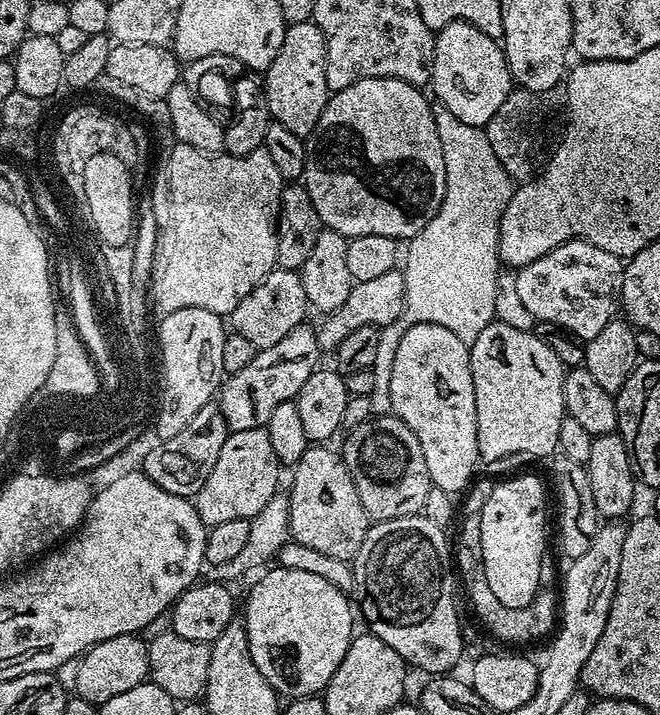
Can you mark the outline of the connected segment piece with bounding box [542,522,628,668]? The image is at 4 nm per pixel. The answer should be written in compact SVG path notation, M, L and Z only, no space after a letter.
M605 523L592 536L586 554L567 565L568 573L558 601L558 627L551 637L552 645L542 656L543 660L550 660L550 668L584 668L586 658L594 654L594 646L598 646L598 638L606 630L606 618L616 597L622 542L626 542L627 533L623 523Z

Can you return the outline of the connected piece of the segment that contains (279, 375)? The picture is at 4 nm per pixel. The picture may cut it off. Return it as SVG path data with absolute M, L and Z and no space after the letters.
M310 326L307 330L298 330L295 328L294 334L286 334L286 338L280 339L275 346L259 349L254 362L249 362L244 369L231 373L223 381L218 393L218 403L220 413L224 415L228 423L229 432L265 427L270 418L270 413L277 406L282 406L282 402L286 402L287 400L296 399L296 395L300 393L302 386L306 386L306 378L310 378L310 374L315 372L321 363L320 356L322 356L322 350L319 346L314 346L316 339L316 336L310 336Z

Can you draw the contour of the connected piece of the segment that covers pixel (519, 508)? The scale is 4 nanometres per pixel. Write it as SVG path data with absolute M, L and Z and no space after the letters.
M522 474L494 487L480 506L478 554L485 587L503 606L524 608L535 603L543 572L540 570L546 544L546 490L534 474Z

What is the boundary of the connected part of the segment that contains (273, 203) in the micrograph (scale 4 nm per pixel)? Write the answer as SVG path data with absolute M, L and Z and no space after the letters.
M179 142L173 148L167 149L164 161L160 164L160 169L156 172L156 177L152 180L150 193L153 198L155 221L157 222L157 246L154 247L154 262L151 285L151 307L160 311L160 314L167 314L174 310L186 310L187 308L201 308L210 310L215 316L224 318L232 313L234 306L266 278L276 267L276 255L278 254L278 217L280 215L280 189L282 181L278 174L278 166L274 166L274 161L270 159L270 154L260 147L245 156L230 156L227 154L209 154L199 152L190 146Z

